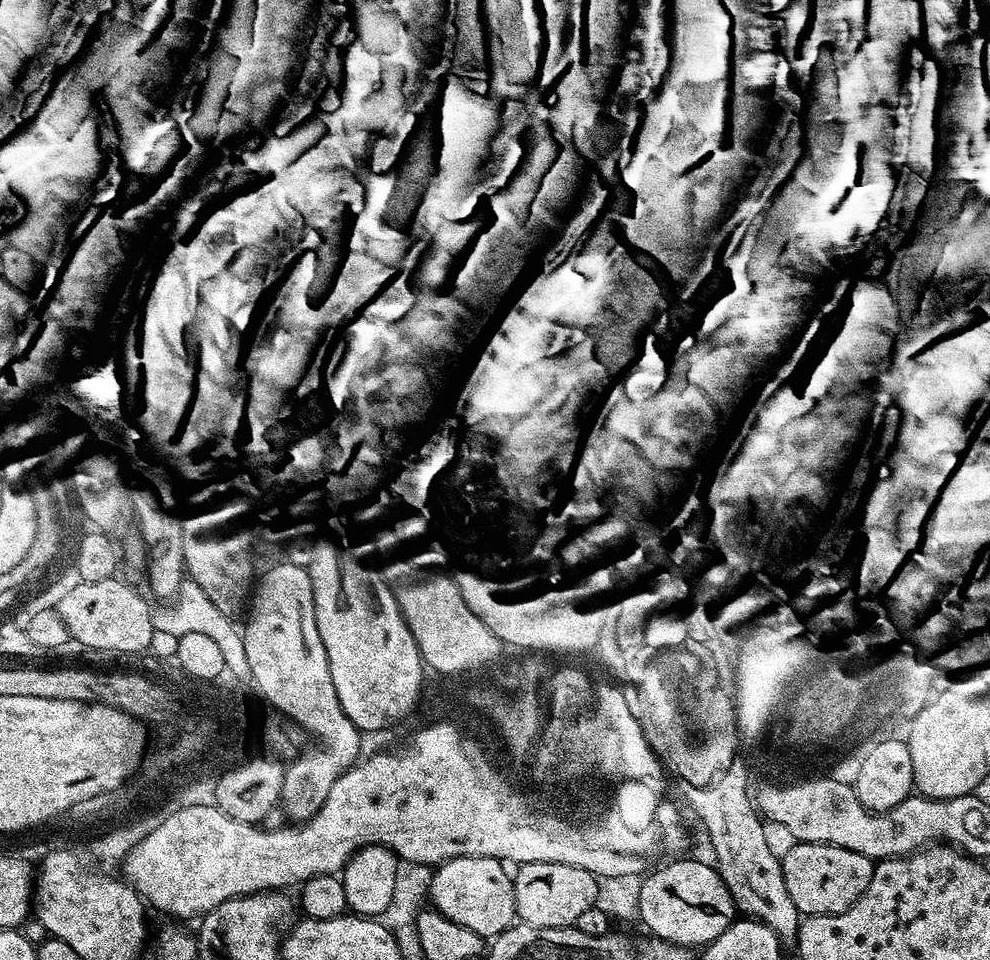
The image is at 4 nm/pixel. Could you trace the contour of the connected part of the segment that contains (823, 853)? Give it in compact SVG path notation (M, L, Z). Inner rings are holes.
M796 842L791 846L793 848L782 856L784 876L790 899L801 917L842 914L850 910L850 906L858 902L866 886L870 886L874 867L870 857L833 844Z

